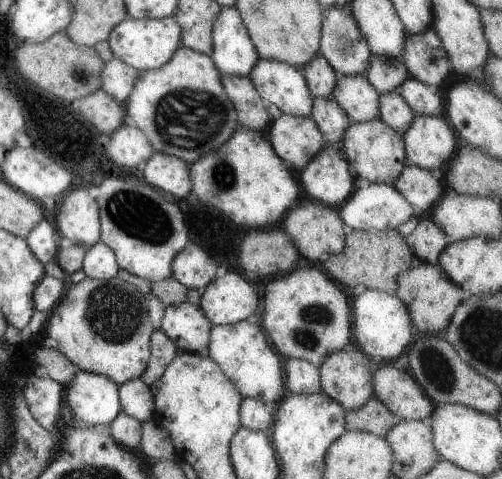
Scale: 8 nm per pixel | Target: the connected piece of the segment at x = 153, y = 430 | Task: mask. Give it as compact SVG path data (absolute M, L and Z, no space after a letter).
M155 418L142 423L140 449L152 461L174 461L174 444L167 431L157 424Z

